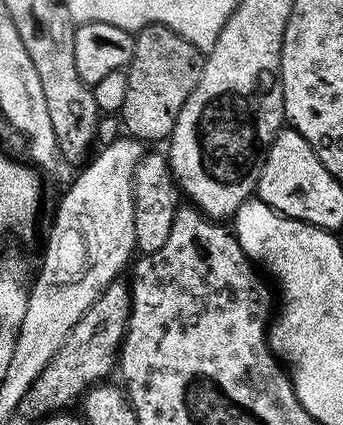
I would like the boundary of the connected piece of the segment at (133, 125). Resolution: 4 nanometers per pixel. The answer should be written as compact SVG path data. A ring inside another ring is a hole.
M151 24L135 33L134 58L128 63L126 78L126 99L122 102L118 119L123 131L133 140L167 141L171 137L174 126L178 122L178 114L182 114L182 106L186 106L186 98L194 94L194 86L198 86L198 78L202 74L204 56L201 49L196 48L186 38L182 38L174 30L161 24Z

